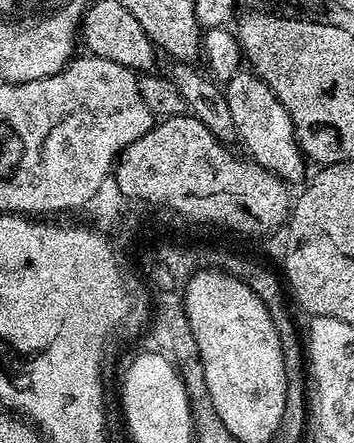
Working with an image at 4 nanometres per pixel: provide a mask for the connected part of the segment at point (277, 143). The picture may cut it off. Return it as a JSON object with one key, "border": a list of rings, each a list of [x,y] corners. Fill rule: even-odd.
{"border":[[[240,69],[233,78],[226,80],[225,94],[229,101],[229,114],[233,117],[238,142],[243,142],[242,150],[254,159],[257,165],[261,165],[266,171],[272,171],[284,183],[302,184],[308,174],[309,163],[295,139],[293,121],[289,113],[285,113],[285,105],[277,101],[273,89],[269,89],[265,80],[250,70]]]}

